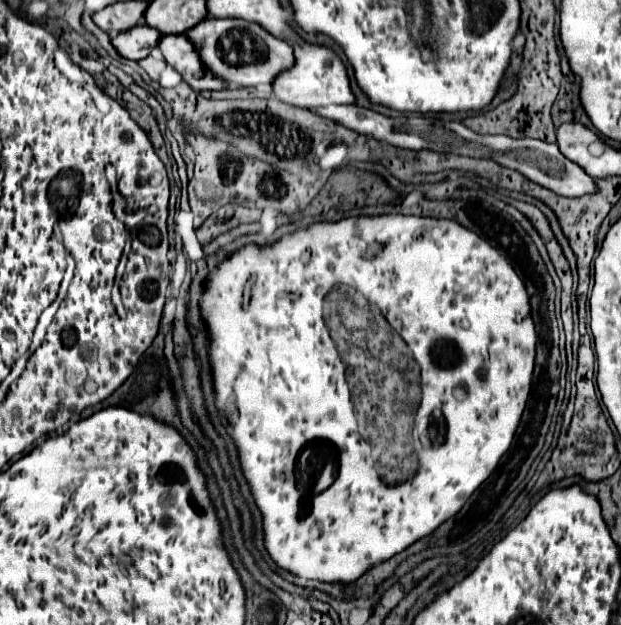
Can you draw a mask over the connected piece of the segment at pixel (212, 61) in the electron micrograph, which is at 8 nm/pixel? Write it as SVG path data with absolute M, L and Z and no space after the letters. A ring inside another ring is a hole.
M207 16L197 26L187 30L185 36L195 46L203 66L211 74L237 86L271 84L271 78L275 78L279 70L291 66L293 62L293 50L291 46L287 46L287 42L273 38L261 26L253 22L245 22L245 20L235 20L235 18L219 20L219 18ZM263 42L265 42L265 50L263 50Z

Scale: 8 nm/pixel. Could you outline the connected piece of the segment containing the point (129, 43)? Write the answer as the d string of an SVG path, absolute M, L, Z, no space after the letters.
M141 24L141 26L133 26L125 32L117 32L111 36L111 44L113 48L129 60L143 60L151 48L157 46L157 30L151 30L149 26Z

